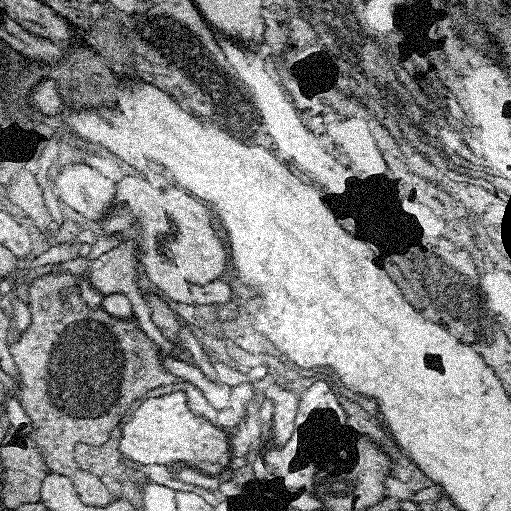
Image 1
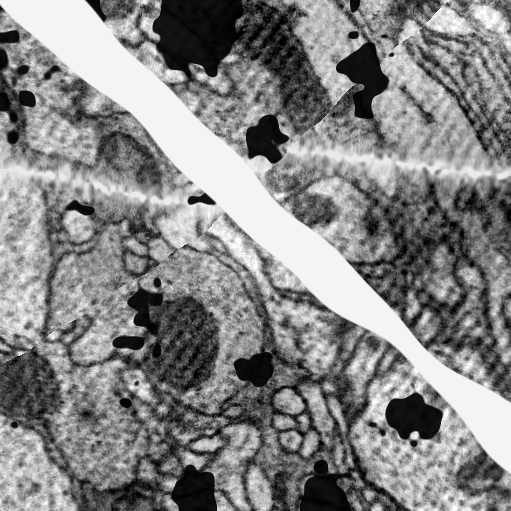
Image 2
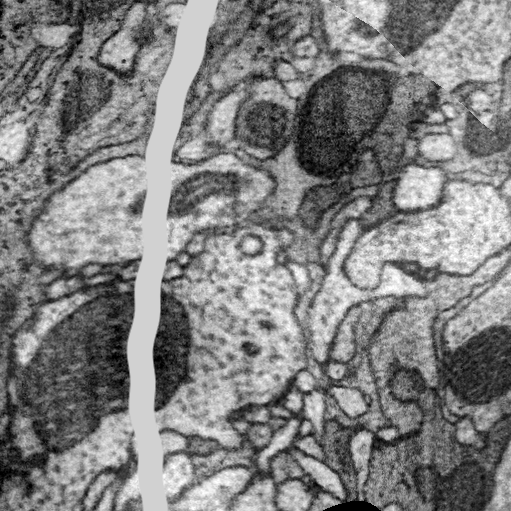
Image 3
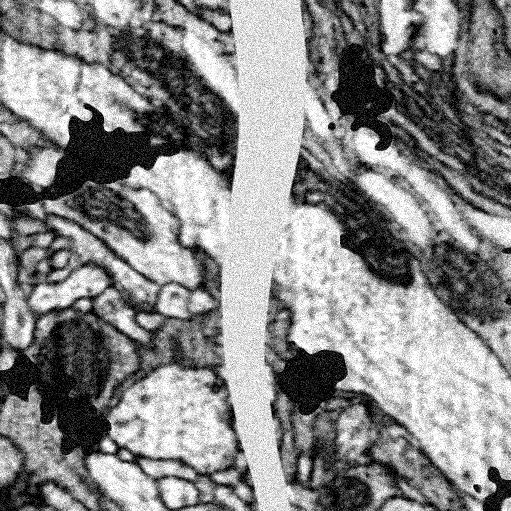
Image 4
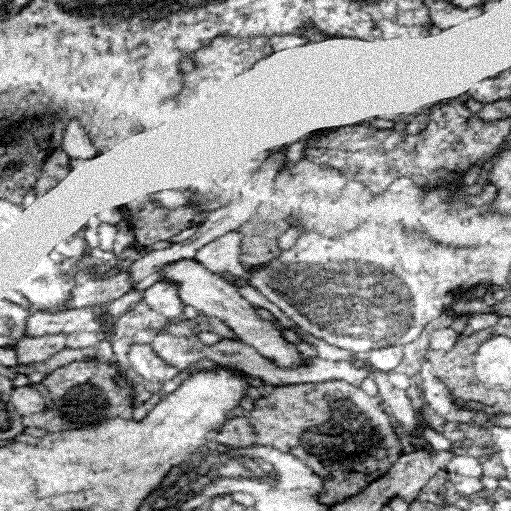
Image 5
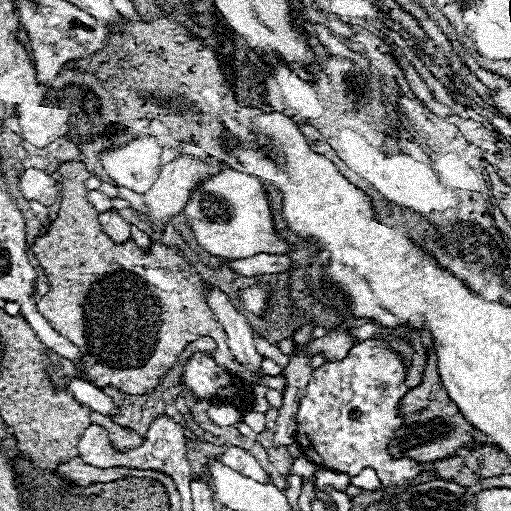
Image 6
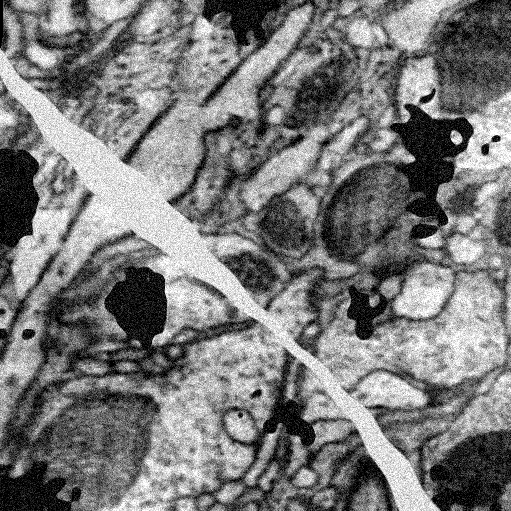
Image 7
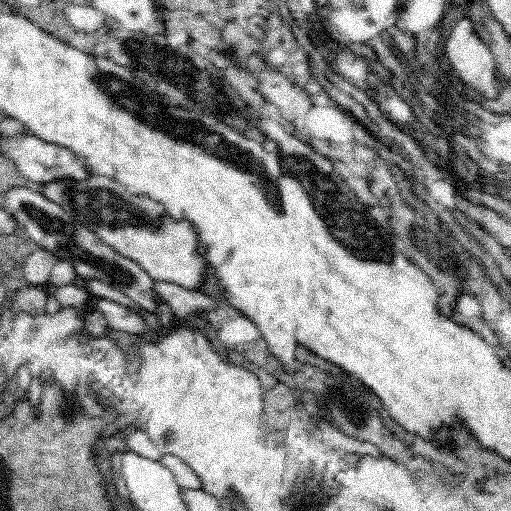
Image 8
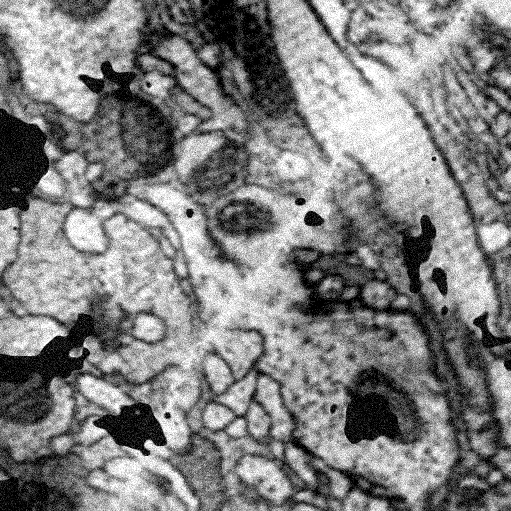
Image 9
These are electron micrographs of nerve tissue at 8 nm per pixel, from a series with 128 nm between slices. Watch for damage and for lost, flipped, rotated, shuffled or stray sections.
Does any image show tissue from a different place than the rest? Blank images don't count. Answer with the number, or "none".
5

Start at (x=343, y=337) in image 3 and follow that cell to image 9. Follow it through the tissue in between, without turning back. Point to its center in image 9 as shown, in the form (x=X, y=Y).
(x=97, y=296)

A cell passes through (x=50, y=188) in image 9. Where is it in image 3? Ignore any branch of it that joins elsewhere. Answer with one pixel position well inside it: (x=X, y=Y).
(x=441, y=148)

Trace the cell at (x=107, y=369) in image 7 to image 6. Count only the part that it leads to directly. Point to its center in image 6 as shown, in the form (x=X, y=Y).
(x=336, y=346)

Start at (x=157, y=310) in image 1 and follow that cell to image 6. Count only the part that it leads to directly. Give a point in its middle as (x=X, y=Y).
(x=239, y=333)

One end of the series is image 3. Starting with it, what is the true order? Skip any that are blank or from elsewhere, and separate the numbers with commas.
3, 7, 9, 2, 6, 1, 4, 8

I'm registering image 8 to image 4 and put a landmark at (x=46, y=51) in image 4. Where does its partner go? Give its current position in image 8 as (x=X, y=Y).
(x=66, y=59)

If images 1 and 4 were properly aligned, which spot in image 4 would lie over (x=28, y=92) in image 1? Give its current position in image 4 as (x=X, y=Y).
(x=24, y=86)

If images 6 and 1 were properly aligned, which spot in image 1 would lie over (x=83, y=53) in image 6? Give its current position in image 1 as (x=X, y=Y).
(x=94, y=110)

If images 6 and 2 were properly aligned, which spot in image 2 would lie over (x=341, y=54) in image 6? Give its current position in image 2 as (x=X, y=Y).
(x=424, y=65)

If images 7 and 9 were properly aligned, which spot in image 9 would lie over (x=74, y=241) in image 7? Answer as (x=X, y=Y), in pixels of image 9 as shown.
(x=431, y=167)

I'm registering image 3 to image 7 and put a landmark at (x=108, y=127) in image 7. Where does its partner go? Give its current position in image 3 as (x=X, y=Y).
(x=60, y=64)

